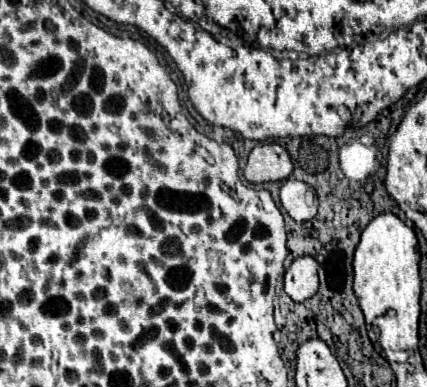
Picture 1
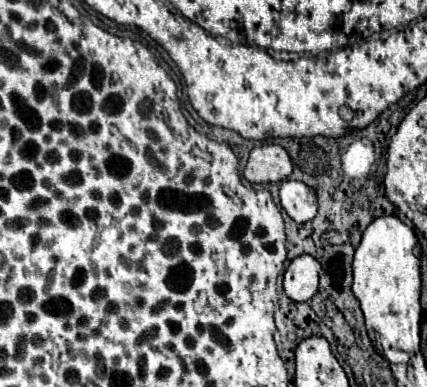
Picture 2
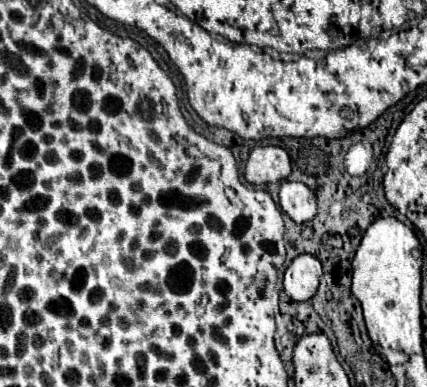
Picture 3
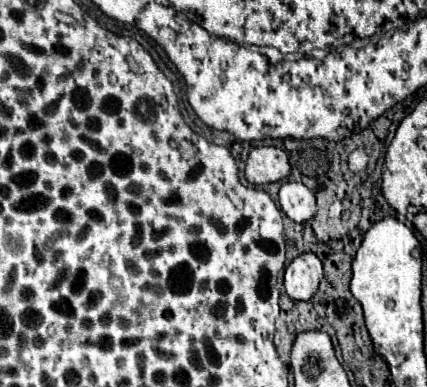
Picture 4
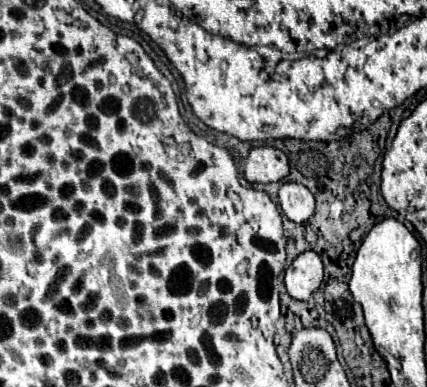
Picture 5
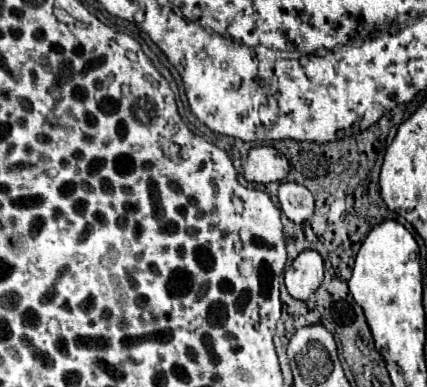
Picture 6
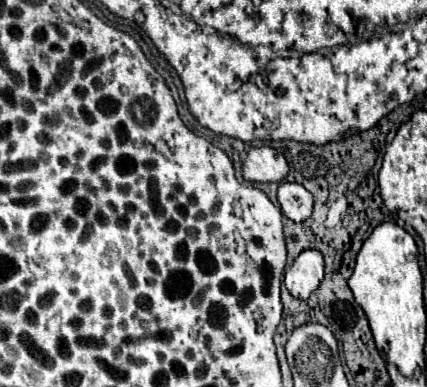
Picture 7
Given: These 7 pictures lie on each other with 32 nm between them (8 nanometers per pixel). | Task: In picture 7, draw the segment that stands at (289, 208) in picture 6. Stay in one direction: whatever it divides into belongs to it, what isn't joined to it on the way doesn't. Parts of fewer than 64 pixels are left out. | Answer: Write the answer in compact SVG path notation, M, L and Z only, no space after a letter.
M282 182L278 186L278 202L282 212L292 222L308 220L314 206L312 194L302 184L292 184L292 182Z

